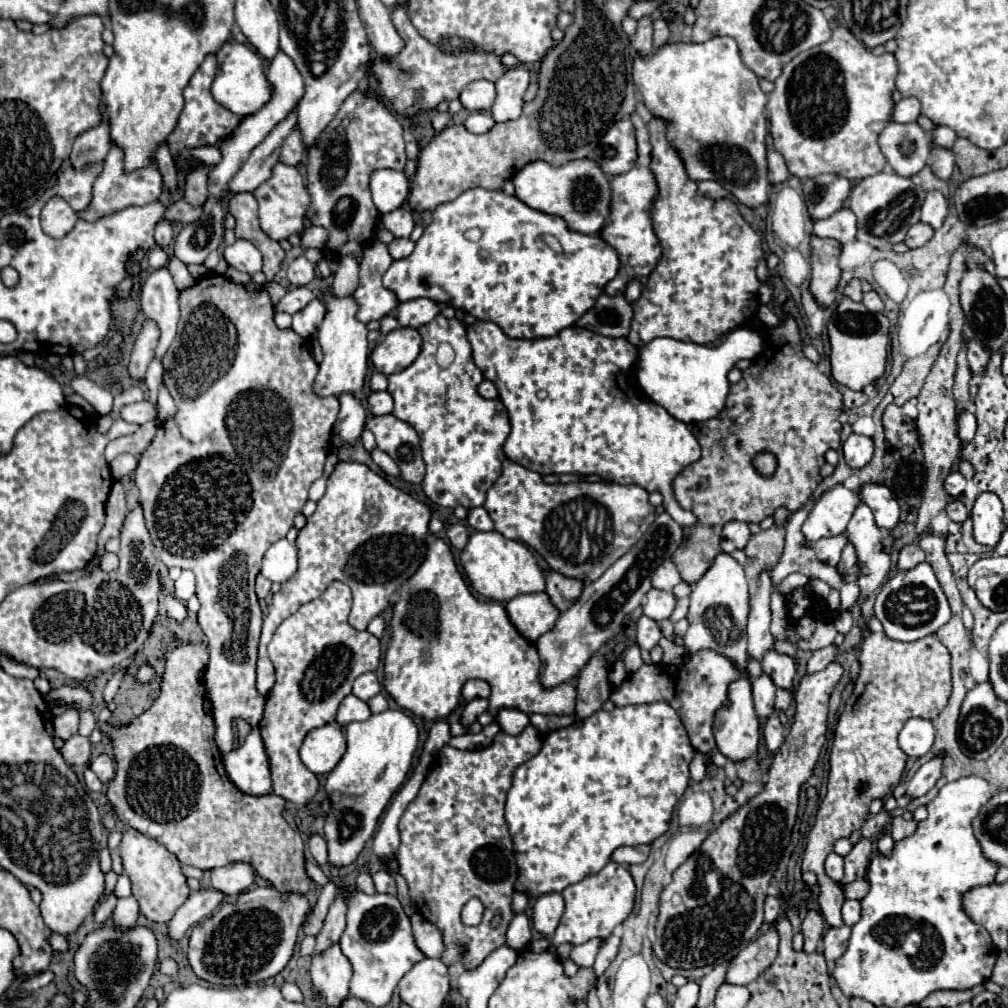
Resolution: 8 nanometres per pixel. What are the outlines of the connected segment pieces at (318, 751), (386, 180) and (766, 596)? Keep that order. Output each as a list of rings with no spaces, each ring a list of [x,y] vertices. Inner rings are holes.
[[[323,725],[307,733],[301,745],[301,761],[315,775],[333,771],[345,753],[345,735],[337,725]]]
[[[381,169],[371,175],[371,193],[379,213],[391,213],[405,203],[409,195],[409,181],[401,171]]]
[[[765,573],[765,575],[761,575],[761,579],[757,579],[757,591],[751,597],[751,615],[749,615],[749,625],[747,625],[749,655],[757,661],[761,661],[763,655],[769,649],[773,649],[773,635],[769,633],[771,593],[773,593],[771,575]]]

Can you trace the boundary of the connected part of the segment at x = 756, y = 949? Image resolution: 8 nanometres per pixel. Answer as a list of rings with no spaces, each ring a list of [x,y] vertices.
[[[771,929],[763,937],[747,943],[727,965],[725,983],[749,985],[753,983],[777,955],[777,931]]]

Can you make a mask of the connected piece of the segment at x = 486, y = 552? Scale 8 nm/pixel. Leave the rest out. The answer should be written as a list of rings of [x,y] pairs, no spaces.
[[[473,531],[463,553],[461,553],[463,571],[471,587],[493,601],[509,601],[523,593],[545,591],[545,577],[537,565],[533,553],[521,541],[505,539],[497,531]]]

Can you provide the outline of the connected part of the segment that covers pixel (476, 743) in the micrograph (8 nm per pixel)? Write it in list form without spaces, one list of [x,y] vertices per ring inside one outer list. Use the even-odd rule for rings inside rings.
[[[493,722],[483,727],[483,730],[478,734],[467,732],[463,735],[452,737],[449,745],[460,750],[483,748],[490,745],[495,735],[500,731],[500,726],[496,722]]]

